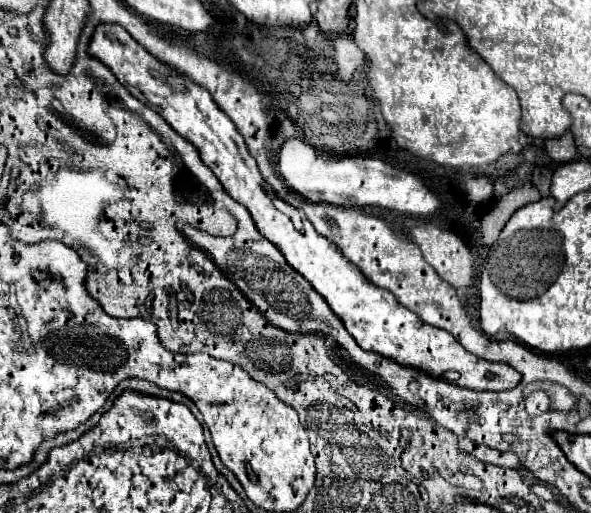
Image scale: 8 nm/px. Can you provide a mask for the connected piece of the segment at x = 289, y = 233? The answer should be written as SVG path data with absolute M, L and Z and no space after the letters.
M98 24L90 38L88 54L106 64L118 78L118 82L132 92L134 98L160 112L180 136L184 136L198 148L200 158L216 174L224 190L236 202L248 208L258 232L266 240L270 240L282 252L286 262L298 274L302 274L310 282L310 286L330 304L332 312L342 320L344 328L362 350L376 352L388 360L398 362L400 366L418 368L420 372L436 378L442 378L446 372L454 370L460 374L456 384L470 390L510 390L522 380L522 376L508 364L488 362L470 354L456 342L450 332L424 324L414 312L404 308L392 292L366 280L366 276L358 272L360 268L344 258L344 254L338 250L338 244L320 236L304 214L302 230L296 230L290 216L274 206L276 194L260 176L256 160L250 156L244 138L236 132L232 120L216 108L216 102L202 86L184 80L184 90L174 90L170 84L166 84L164 78L176 76L176 72L150 56L118 24Z

